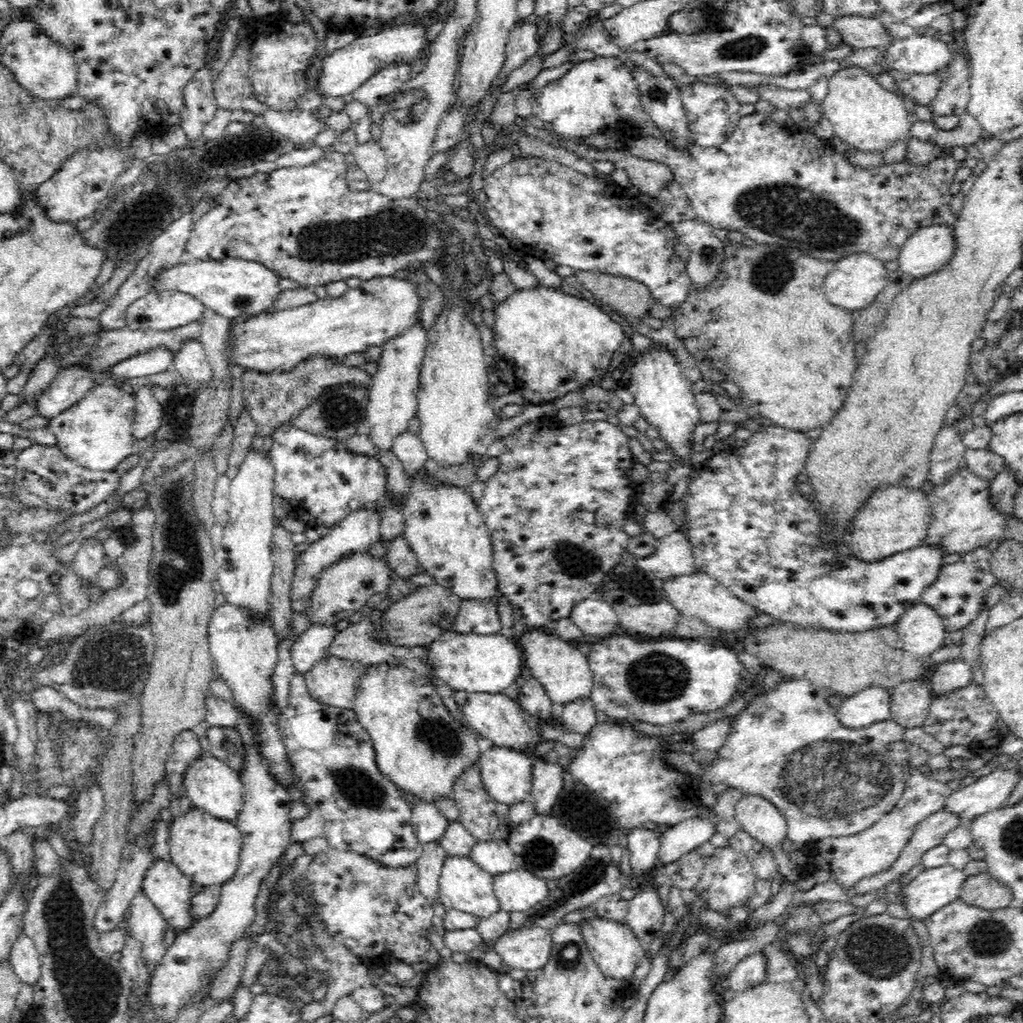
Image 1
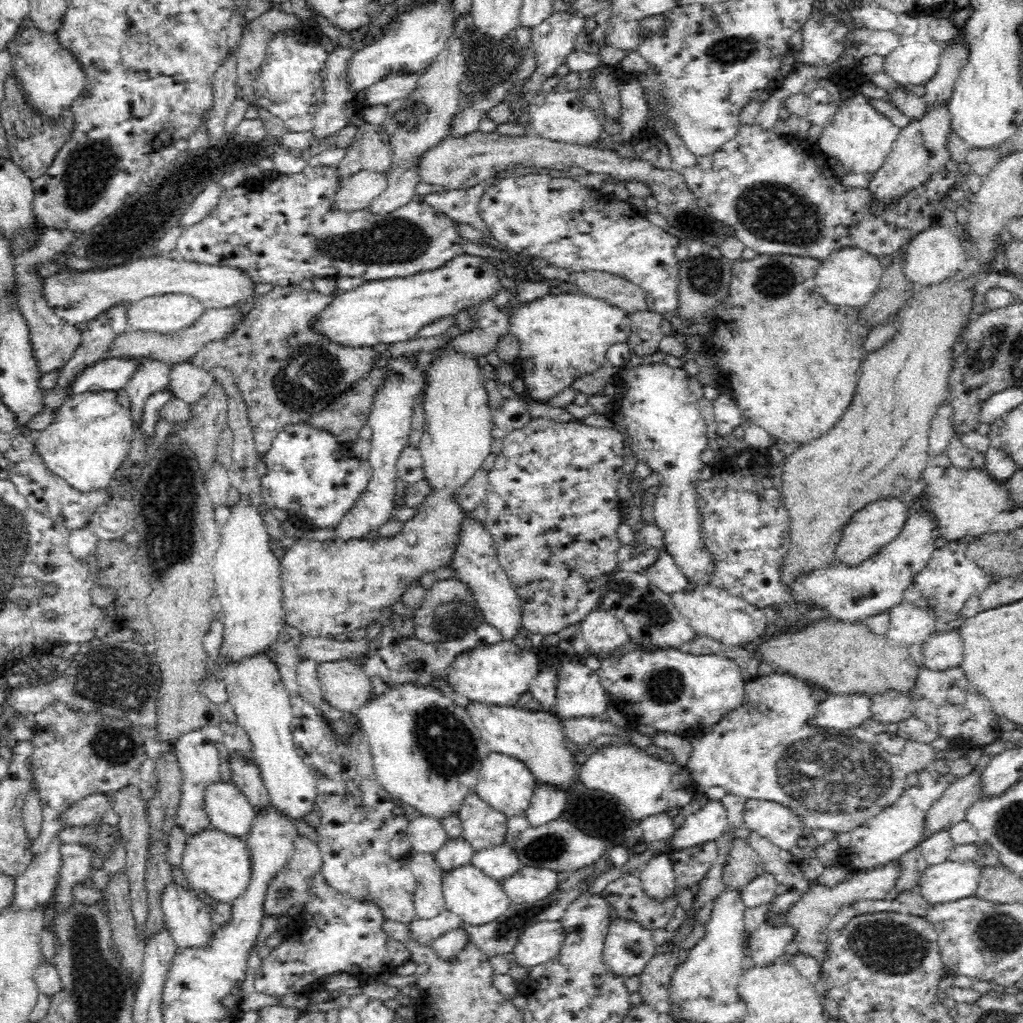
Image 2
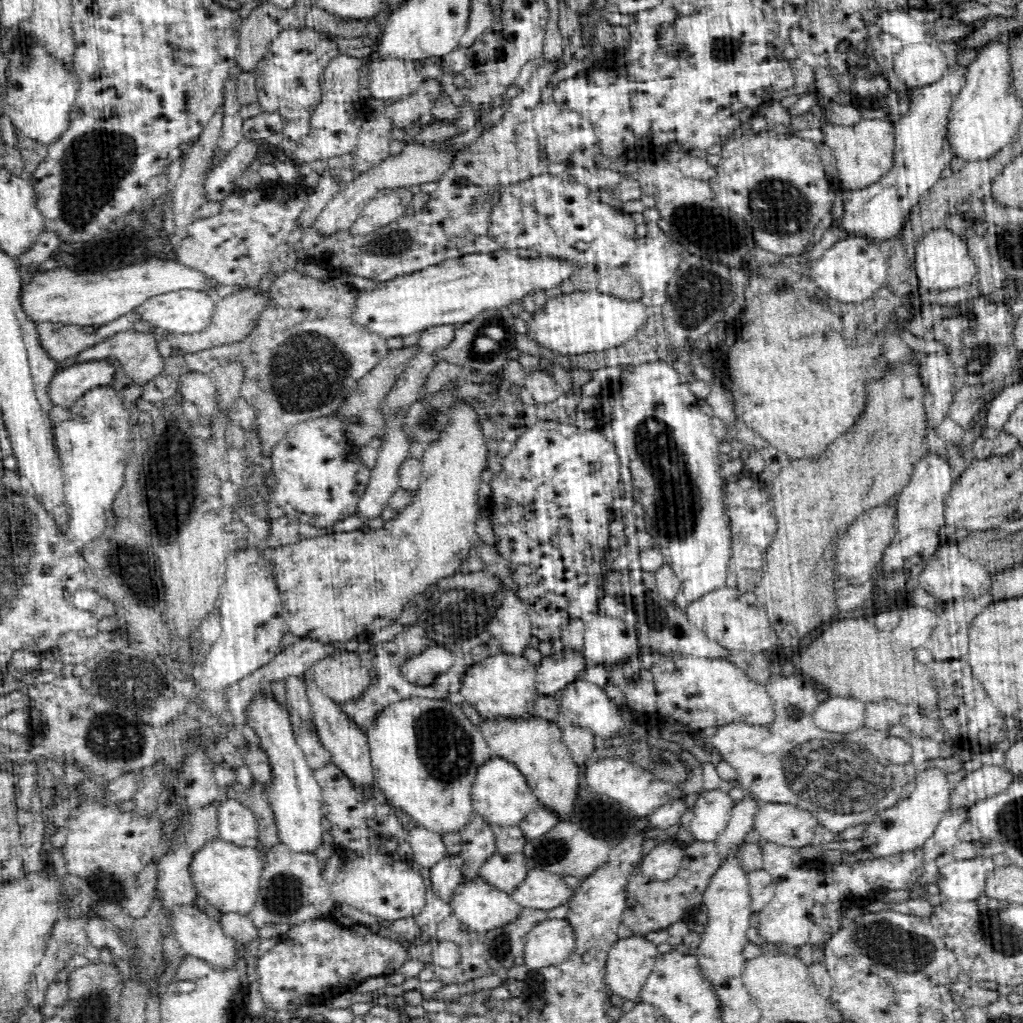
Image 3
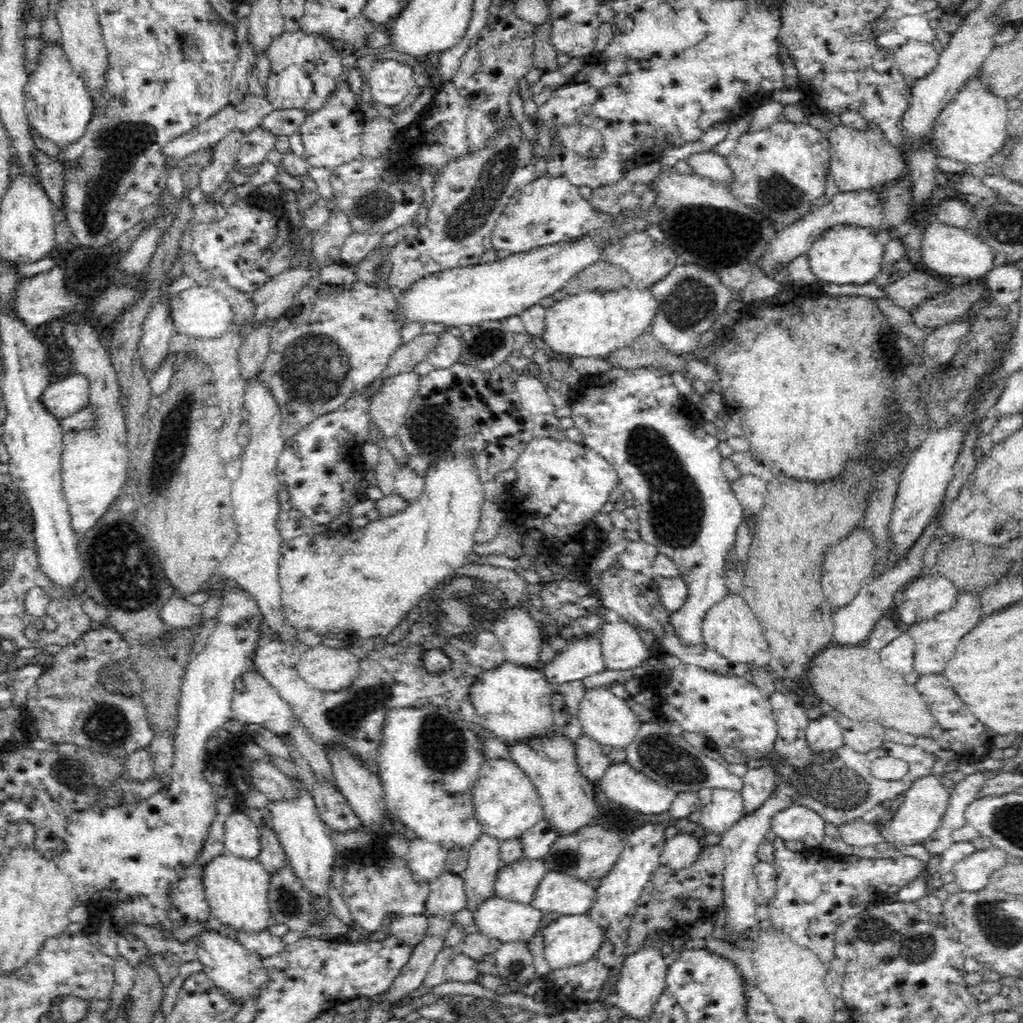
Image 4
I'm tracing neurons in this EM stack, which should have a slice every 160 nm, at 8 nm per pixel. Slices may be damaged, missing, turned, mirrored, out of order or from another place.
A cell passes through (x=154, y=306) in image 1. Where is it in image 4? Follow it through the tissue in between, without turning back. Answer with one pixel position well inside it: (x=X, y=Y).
(x=204, y=312)

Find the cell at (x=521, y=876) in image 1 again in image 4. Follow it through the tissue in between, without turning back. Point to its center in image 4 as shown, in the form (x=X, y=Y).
(x=561, y=894)

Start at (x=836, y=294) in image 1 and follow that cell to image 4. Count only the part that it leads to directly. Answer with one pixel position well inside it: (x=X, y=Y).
(x=848, y=255)

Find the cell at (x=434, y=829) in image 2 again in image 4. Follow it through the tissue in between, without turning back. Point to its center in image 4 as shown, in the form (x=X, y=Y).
(x=427, y=860)

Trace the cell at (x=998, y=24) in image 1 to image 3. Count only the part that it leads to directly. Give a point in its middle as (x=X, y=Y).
(x=987, y=115)

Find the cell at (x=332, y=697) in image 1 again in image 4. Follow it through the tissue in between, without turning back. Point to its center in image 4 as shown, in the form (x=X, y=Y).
(x=330, y=669)

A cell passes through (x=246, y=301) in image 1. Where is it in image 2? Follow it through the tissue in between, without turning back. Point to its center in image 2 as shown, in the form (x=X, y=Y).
(x=76, y=296)

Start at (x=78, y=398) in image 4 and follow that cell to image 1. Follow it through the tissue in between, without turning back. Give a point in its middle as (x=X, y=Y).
(x=160, y=359)

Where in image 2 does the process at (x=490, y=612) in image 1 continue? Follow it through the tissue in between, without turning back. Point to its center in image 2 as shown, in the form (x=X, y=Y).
(x=392, y=655)

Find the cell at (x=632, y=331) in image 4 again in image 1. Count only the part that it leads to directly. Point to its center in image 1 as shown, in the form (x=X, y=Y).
(x=547, y=344)

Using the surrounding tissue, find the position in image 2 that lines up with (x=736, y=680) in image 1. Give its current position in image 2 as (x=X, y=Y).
(x=732, y=681)

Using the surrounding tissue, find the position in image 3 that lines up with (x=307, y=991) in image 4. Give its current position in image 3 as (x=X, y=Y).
(x=302, y=986)

